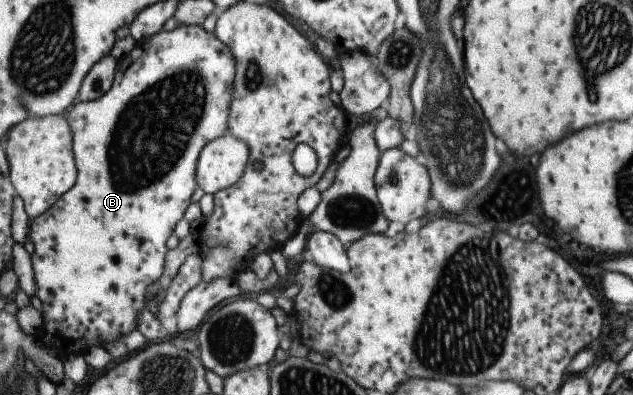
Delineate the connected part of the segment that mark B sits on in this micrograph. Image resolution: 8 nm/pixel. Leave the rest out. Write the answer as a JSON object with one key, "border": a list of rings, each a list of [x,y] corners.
{"border":[[[178,25],[169,31],[159,31],[154,35],[136,41],[128,54],[117,60],[111,86],[100,97],[92,101],[80,101],[69,108],[63,118],[69,125],[72,136],[72,155],[76,168],[74,185],[63,193],[45,212],[29,220],[28,239],[34,246],[30,255],[33,276],[37,285],[35,296],[43,305],[42,325],[37,332],[45,347],[51,347],[60,358],[71,355],[83,355],[93,344],[103,346],[103,342],[114,341],[118,336],[127,334],[135,328],[135,312],[144,306],[146,286],[157,280],[163,272],[164,256],[167,248],[165,240],[172,234],[175,224],[184,215],[189,206],[189,198],[195,190],[195,163],[200,150],[210,141],[227,133],[228,114],[232,101],[232,82],[234,79],[234,60],[227,46],[213,33],[206,32],[201,25]]]}

